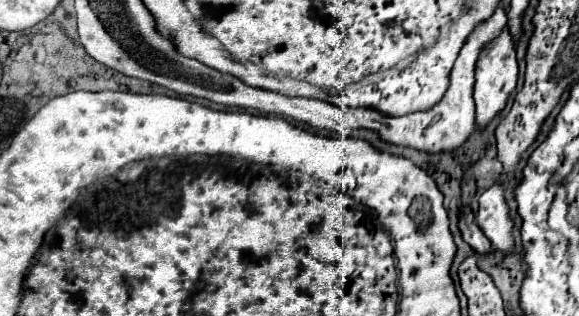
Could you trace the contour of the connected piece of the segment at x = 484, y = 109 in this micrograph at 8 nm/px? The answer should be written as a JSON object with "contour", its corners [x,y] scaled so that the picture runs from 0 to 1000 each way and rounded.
{"contour":[[[877,85],[867,92],[867,104],[850,123],[846,136],[836,142],[836,155],[829,161],[826,199],[822,199],[822,263],[819,263],[819,320],[822,320],[822,383],[829,402],[836,402],[853,364],[860,364],[870,332],[877,301],[888,288],[891,275],[891,250],[895,250],[895,206],[891,206],[891,149],[884,130],[884,111],[877,98]]]}

